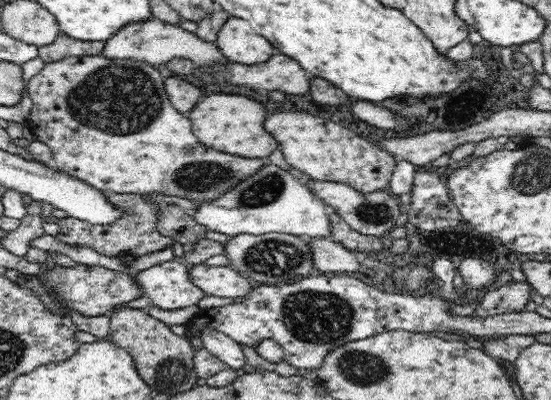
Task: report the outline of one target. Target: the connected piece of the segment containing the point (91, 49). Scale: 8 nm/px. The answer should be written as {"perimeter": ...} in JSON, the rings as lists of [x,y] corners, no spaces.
{"perimeter":[[[60,32],[57,39],[46,46],[37,46],[38,56],[45,63],[53,63],[67,57],[99,56],[103,51],[105,42],[82,42],[69,37],[65,32]]]}

